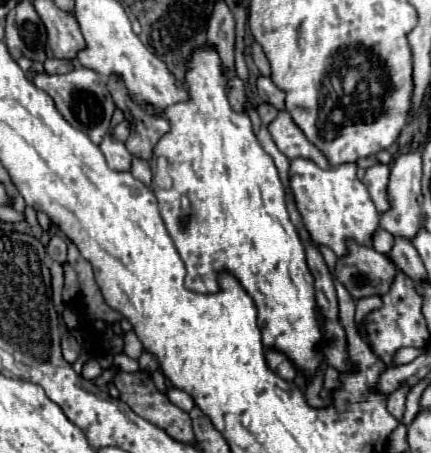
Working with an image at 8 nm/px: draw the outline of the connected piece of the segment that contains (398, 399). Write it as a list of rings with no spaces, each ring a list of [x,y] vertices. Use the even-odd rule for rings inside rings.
[[[399,388],[397,392],[393,392],[387,400],[387,410],[397,418],[401,420],[403,418],[403,412],[405,412],[405,396],[407,396],[409,388]]]

